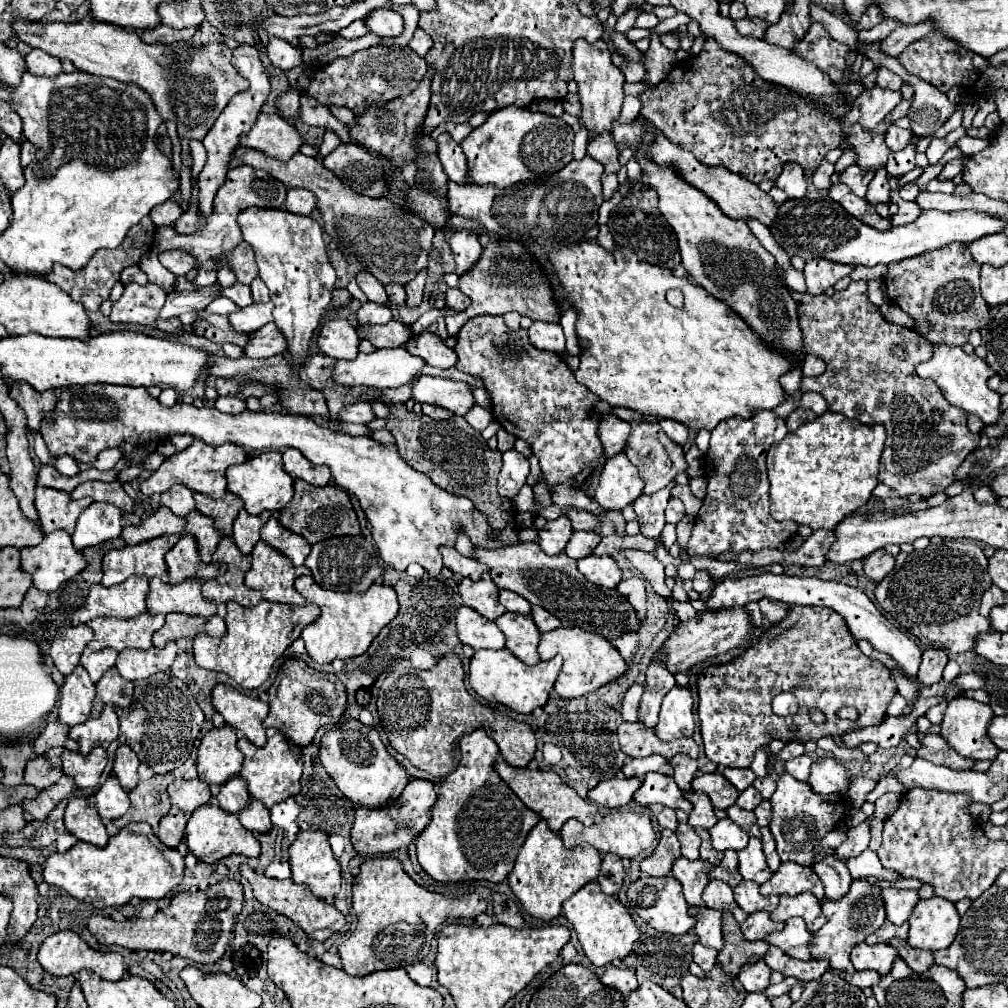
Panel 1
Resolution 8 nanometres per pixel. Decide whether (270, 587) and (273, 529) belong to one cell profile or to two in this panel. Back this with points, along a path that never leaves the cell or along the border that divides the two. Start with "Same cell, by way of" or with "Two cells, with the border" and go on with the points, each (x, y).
Two cells, with the border (260, 539), (267, 542), (269, 546), (274, 546), (279, 552), (286, 554), (293, 563), (293, 566), (304, 565)

